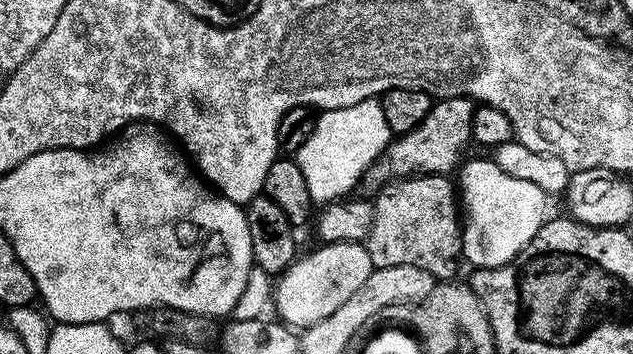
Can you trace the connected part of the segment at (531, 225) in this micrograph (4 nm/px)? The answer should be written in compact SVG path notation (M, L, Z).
M489 157L462 162L460 171L459 203L465 218L461 232L464 262L469 262L468 266L473 269L509 263L545 223L545 191L539 189L539 185L531 185L531 181L519 181L519 177L503 173L503 169L499 169L499 165L495 165Z

